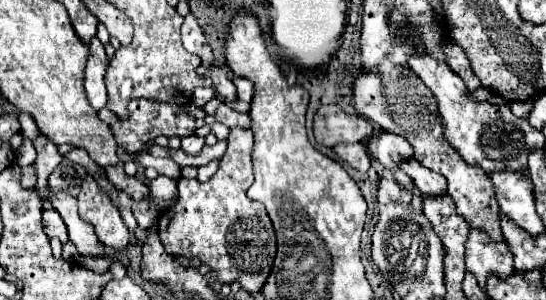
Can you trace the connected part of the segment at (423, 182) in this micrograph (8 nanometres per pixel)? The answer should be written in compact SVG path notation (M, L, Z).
M411 159L411 161L403 161L401 163L401 169L413 179L413 183L417 185L417 189L423 193L423 195L441 195L445 193L447 189L447 183L443 179L443 175L439 173L433 173L429 171L427 167L423 167L419 161Z

